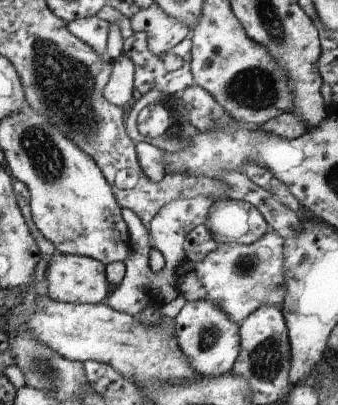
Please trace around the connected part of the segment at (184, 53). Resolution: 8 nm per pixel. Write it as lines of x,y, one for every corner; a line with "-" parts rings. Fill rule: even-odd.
134,32
132,36
124,39
122,54
127,55
134,62
133,87
137,88
141,94
145,94
149,88
159,89
163,94
180,94
194,84
190,69
192,61
192,40
190,36
187,36
170,51
155,56
148,49
146,34

